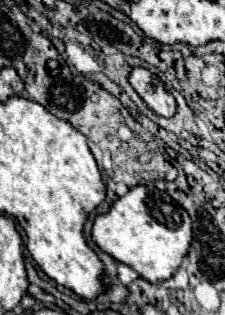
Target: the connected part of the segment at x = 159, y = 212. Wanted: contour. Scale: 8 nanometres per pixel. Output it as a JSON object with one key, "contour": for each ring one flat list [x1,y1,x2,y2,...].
{"contour":[[134,186,112,208,98,216,92,226,94,242,112,258,134,268,148,282,164,282,176,274,192,242,188,212,166,192,154,186]]}

